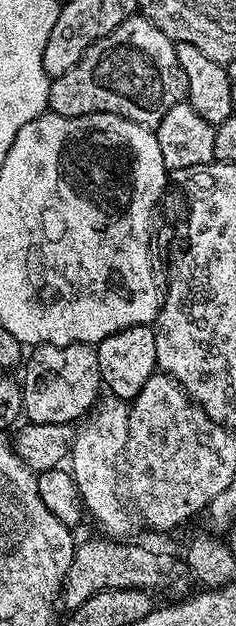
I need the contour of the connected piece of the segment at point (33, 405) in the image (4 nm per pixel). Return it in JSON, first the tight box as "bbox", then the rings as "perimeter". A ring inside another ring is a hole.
{"bbox":[23,344,102,424],"perimeter":[[[41,344],[31,352],[28,365],[27,360],[23,365],[23,415],[34,424],[72,424],[87,417],[102,392],[95,347],[90,344]]]}

